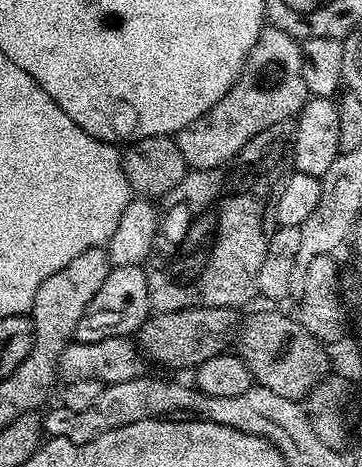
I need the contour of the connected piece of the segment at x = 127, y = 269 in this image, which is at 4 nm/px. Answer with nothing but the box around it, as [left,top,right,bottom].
[74,266,152,342]

